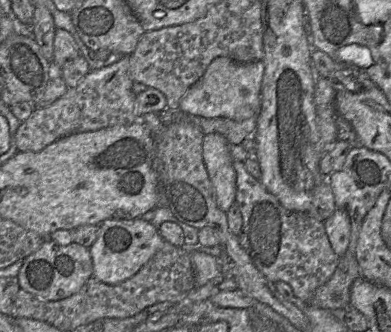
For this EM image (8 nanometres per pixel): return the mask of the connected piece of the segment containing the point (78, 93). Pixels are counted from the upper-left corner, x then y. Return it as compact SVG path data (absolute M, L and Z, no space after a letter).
M129 55L100 69L90 70L75 87L51 105L36 108L16 131L18 151L38 152L54 141L75 133L96 131L115 125L130 125L137 120L134 113L136 94L129 76Z

